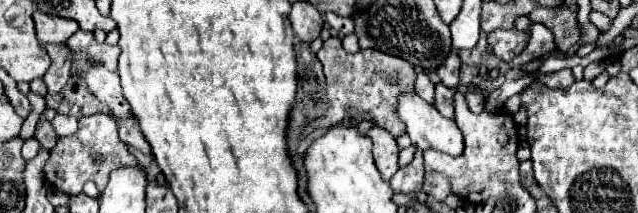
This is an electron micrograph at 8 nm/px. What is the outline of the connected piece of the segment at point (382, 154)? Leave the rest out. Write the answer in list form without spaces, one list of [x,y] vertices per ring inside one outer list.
[[[372,127],[368,131],[368,137],[374,143],[374,163],[382,175],[384,181],[390,181],[394,173],[398,171],[398,145],[394,137],[382,129],[382,127]]]

